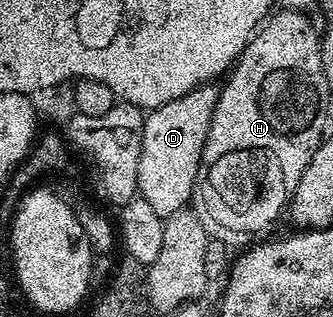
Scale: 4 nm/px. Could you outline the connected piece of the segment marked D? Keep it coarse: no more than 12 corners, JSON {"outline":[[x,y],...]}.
{"outline":[[220,87],[145,114],[138,195],[167,217],[191,204]]}

